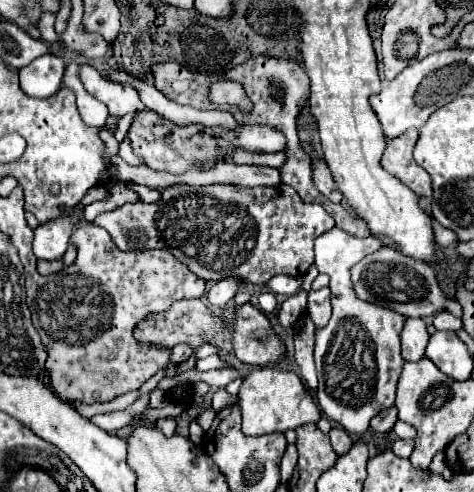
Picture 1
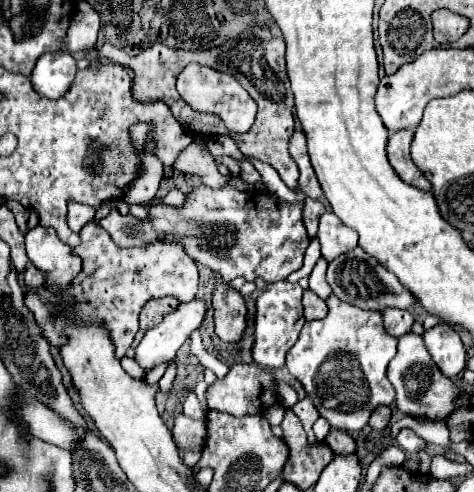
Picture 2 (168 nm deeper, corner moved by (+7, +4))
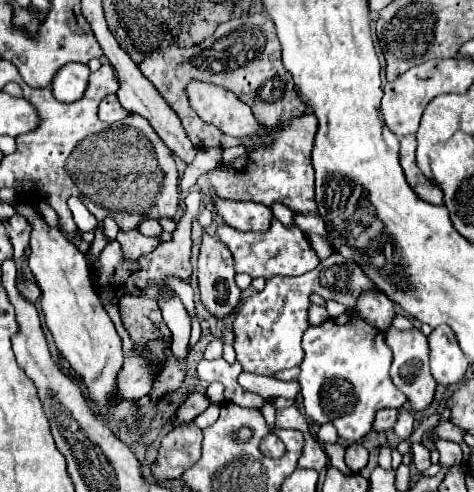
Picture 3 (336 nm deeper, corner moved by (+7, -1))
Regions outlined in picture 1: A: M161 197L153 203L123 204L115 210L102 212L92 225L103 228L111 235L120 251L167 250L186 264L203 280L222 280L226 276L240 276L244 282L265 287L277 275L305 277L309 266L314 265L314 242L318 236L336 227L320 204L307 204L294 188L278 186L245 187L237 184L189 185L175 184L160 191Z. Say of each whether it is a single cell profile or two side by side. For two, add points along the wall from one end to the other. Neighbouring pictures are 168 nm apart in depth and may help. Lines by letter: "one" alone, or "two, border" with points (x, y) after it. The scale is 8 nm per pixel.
A: one

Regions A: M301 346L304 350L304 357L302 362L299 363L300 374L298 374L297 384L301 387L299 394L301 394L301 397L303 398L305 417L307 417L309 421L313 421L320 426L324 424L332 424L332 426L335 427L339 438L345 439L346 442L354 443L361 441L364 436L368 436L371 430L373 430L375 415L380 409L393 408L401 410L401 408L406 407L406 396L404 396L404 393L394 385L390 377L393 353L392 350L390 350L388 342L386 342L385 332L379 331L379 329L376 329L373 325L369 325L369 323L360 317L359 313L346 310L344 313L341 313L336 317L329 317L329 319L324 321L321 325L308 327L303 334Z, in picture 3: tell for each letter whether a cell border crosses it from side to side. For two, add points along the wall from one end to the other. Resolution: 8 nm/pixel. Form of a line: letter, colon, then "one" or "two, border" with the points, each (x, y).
A: one

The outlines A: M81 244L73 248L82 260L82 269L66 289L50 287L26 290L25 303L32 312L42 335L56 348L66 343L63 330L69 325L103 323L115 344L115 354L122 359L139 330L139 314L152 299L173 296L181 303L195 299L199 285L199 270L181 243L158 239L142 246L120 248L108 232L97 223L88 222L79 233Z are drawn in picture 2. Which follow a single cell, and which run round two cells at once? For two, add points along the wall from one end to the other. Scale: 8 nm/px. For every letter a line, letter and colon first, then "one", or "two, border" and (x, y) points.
A: one

